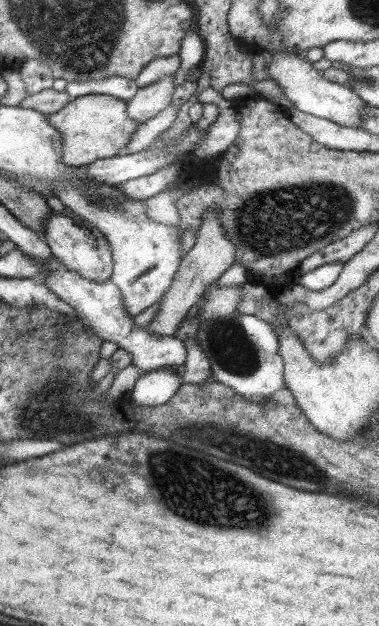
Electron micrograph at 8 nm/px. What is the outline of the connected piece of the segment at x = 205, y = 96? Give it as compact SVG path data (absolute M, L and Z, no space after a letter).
M210 86L198 94L197 101L215 104L218 115L216 120L206 128L204 139L191 154L201 159L224 153L234 142L240 129L239 121L235 116L234 101L221 98L220 93Z

